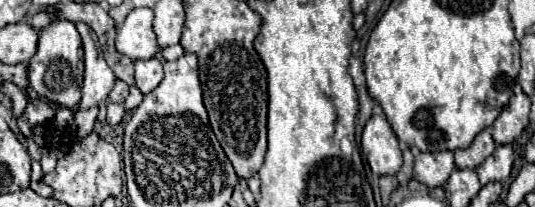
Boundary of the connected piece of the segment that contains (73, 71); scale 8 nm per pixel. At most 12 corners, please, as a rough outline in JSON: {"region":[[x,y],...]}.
{"region":[[70,21],[40,31],[30,89],[76,109],[84,53]]}

